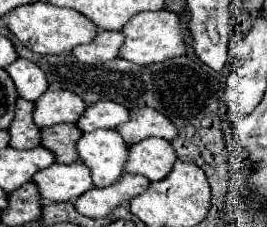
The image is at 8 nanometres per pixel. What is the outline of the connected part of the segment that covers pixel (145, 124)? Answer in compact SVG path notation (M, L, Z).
M150 107L132 109L130 121L120 125L118 131L128 145L134 145L148 137L162 137L162 139L172 141L178 135L174 123L166 115L162 115L160 111L150 109Z

